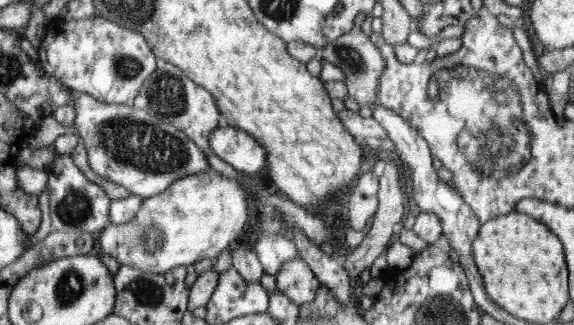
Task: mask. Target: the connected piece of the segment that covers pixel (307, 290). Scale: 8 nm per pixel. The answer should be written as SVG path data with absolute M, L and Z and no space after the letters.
M302 258L285 262L276 274L276 290L285 292L287 298L293 300L298 307L313 302L319 286L319 280Z

